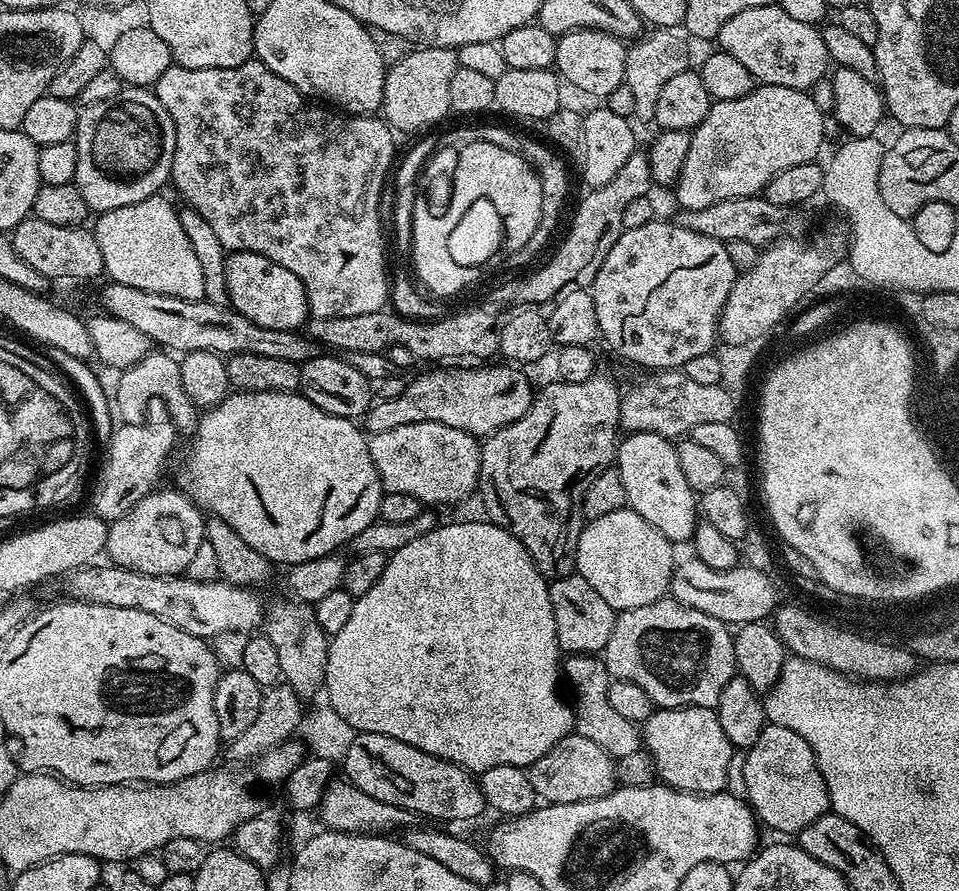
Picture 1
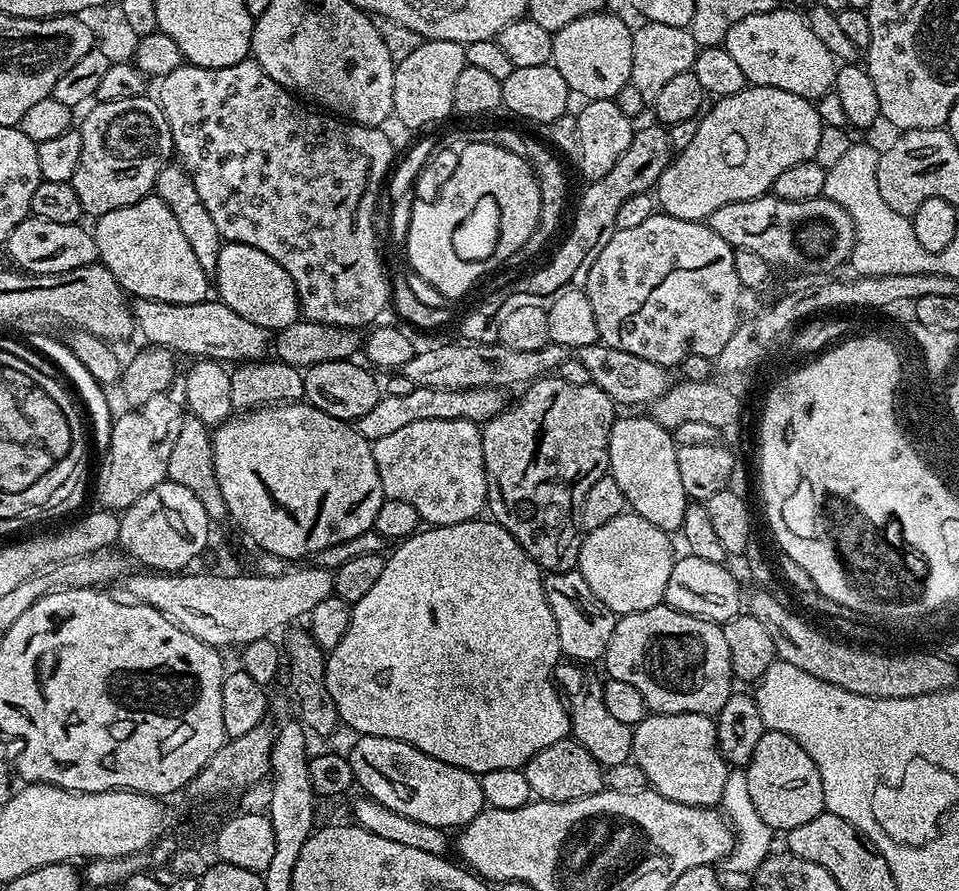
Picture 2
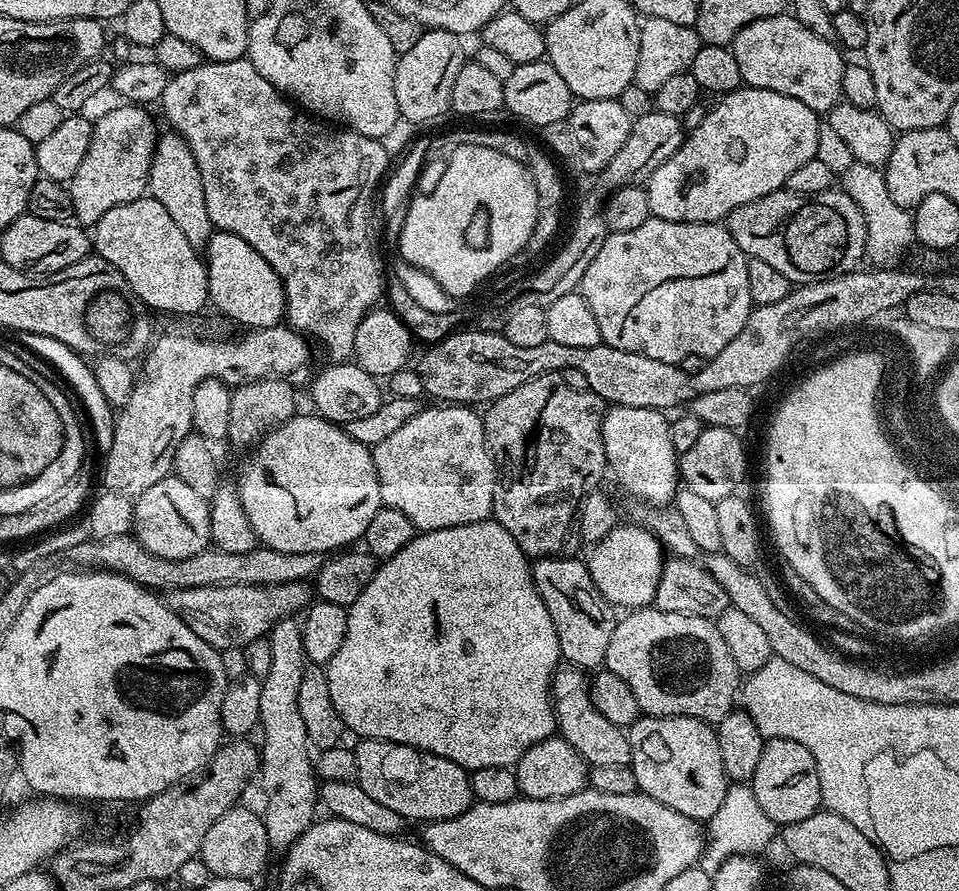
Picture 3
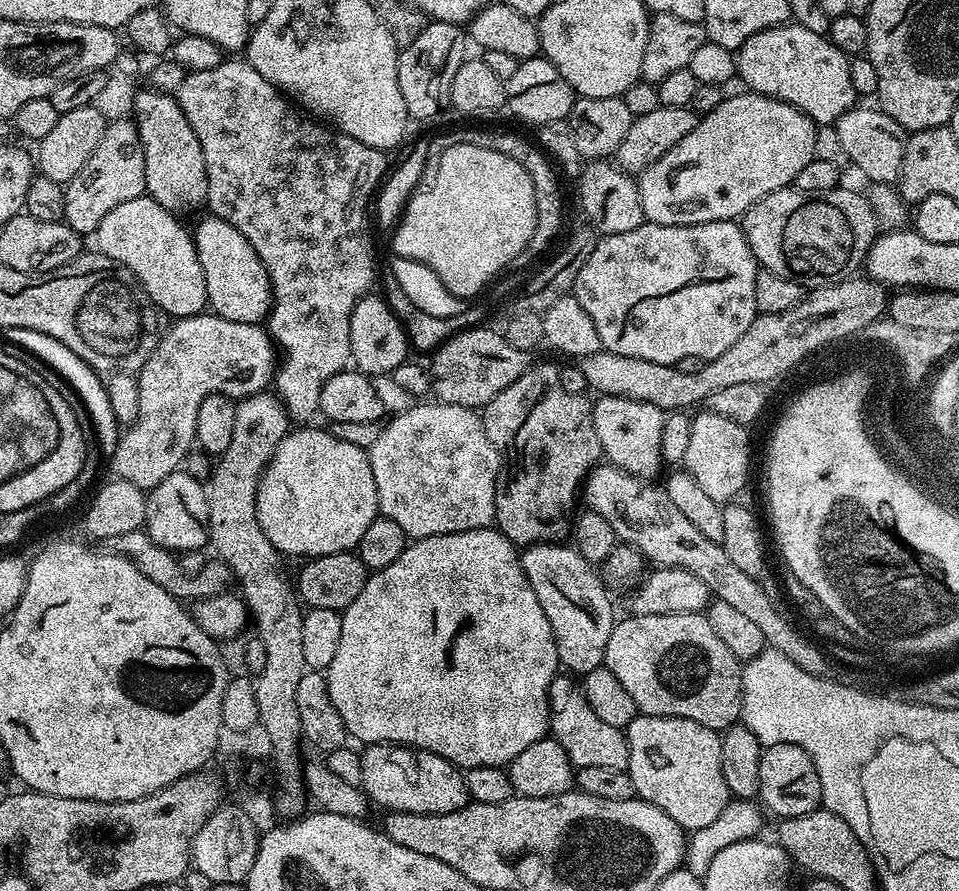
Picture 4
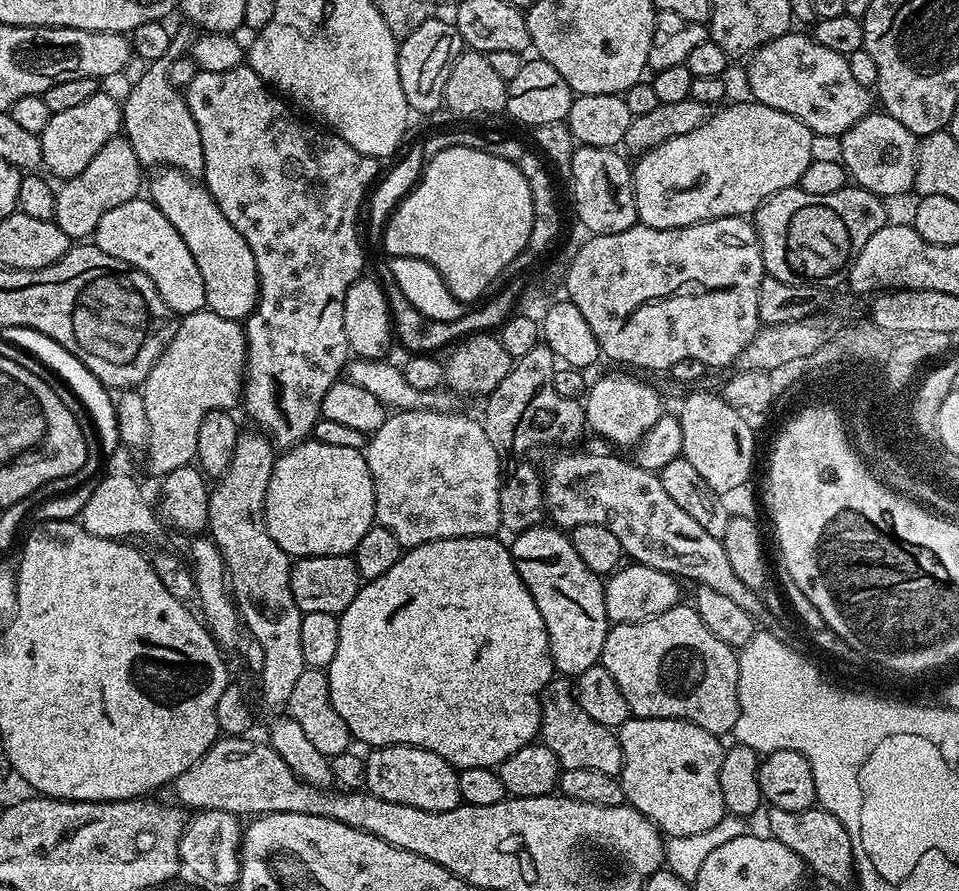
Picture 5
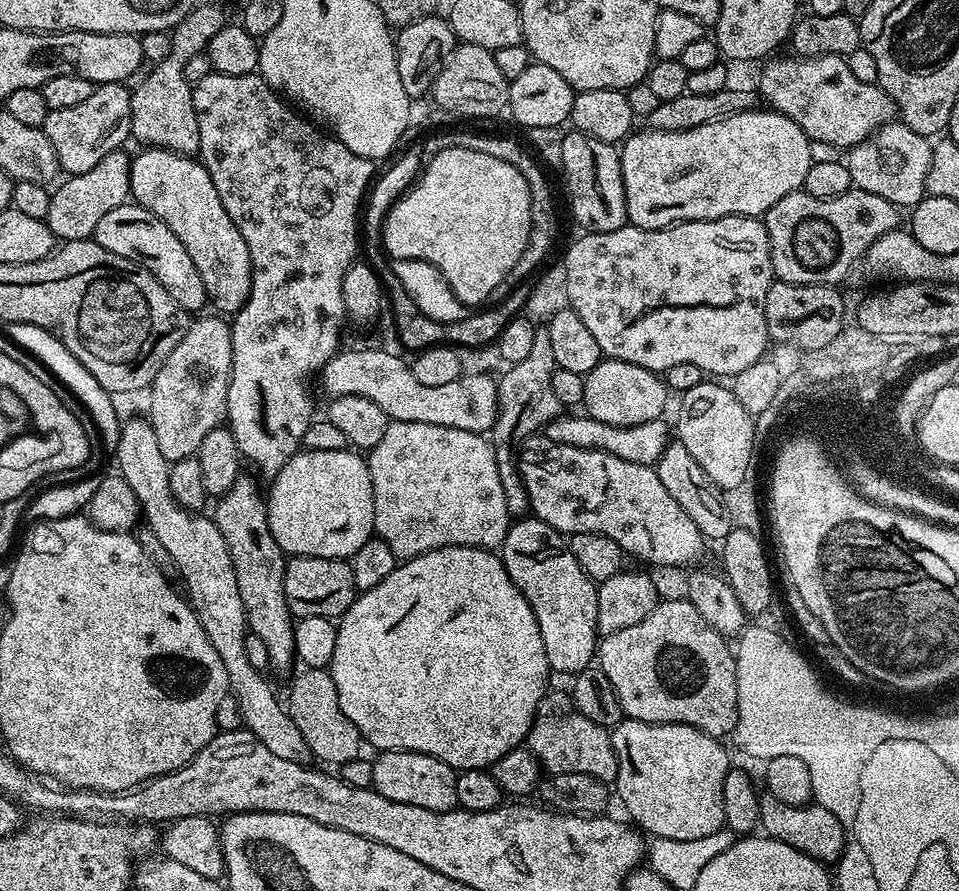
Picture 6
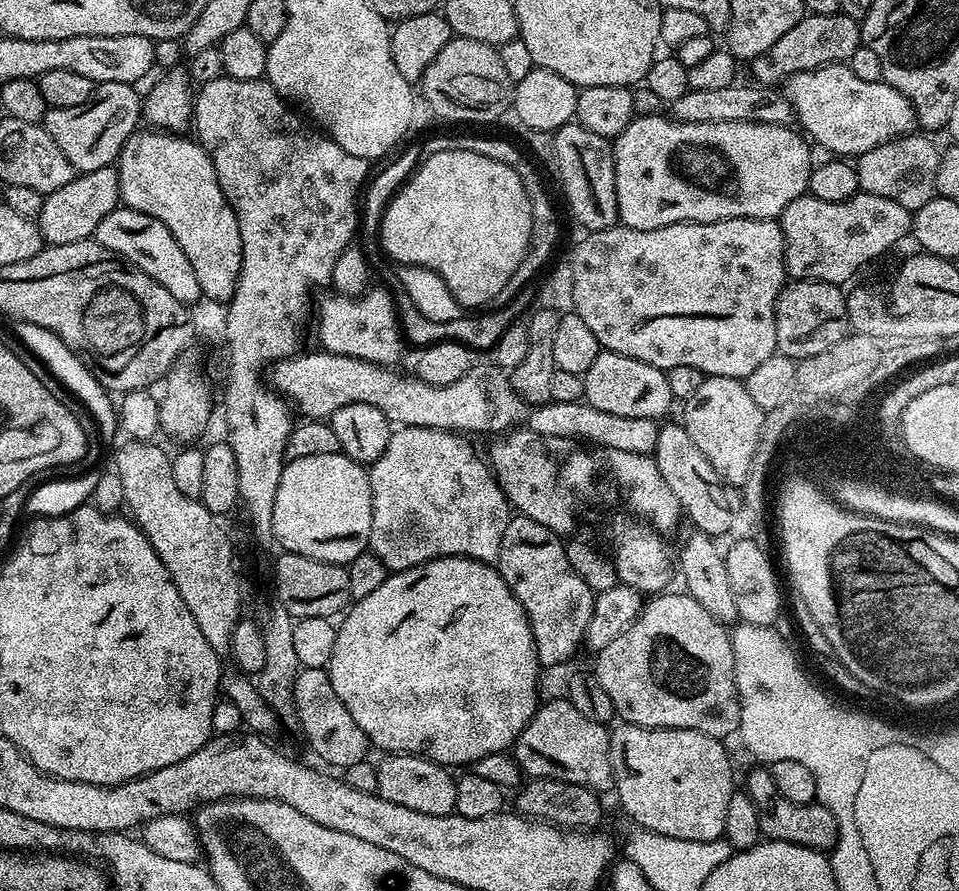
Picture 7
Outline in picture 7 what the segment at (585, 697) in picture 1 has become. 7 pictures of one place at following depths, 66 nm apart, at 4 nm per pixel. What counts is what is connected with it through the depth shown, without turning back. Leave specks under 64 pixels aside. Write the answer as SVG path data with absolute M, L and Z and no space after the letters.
M566 698L548 700L545 704L543 701L537 707L522 734L518 734L514 759L520 765L521 773L528 778L545 776L567 784L586 786L597 794L604 794L614 784L609 729L598 722L590 722L590 718L574 710Z

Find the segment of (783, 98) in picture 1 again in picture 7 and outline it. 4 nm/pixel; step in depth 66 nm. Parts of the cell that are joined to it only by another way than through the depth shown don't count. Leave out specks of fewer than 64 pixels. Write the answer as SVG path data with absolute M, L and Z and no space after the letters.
M636 116L614 138L614 186L623 227L658 230L671 224L709 224L734 218L776 220L794 198L808 192L808 173L814 159L808 153L809 141L795 127L758 122L682 122L665 116Z

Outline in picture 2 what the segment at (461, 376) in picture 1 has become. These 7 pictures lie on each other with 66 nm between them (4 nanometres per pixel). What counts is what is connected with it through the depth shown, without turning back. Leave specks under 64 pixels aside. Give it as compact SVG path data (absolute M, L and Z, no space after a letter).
M415 388L410 394L381 395L368 413L362 414L354 422L354 427L362 438L370 442L381 440L390 434L410 426L410 422L427 420L474 420L487 422L493 420L506 407L505 393L498 388Z

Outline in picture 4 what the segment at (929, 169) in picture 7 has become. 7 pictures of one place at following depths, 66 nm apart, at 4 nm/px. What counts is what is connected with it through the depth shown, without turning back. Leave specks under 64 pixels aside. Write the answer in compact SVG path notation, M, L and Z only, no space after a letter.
M857 106L836 119L834 131L841 150L868 182L895 185L899 181L906 132L898 122L894 122L894 118L890 118L876 106Z

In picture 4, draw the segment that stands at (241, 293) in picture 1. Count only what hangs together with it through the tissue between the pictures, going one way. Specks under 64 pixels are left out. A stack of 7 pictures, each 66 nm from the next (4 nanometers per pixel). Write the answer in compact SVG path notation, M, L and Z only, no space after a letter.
M211 214L205 215L205 220L194 228L196 253L198 262L202 262L202 274L206 278L206 294L208 295L208 308L213 313L230 322L246 322L247 324L260 324L267 321L268 312L272 309L272 280L268 277L266 266L262 266L262 258L254 254L254 246L242 238L230 222Z

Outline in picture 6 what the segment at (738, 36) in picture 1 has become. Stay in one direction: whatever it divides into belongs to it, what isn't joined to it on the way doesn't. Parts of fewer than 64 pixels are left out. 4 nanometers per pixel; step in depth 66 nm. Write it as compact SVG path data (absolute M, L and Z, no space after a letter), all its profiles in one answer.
M777 55L763 65L765 68L760 72L758 92L763 103L765 100L768 103L765 105L771 111L780 112L786 118L790 118L807 134L808 139L817 145L829 144L832 148L847 150L865 140L872 132L878 131L882 125L889 123L897 115L894 102L881 90L880 85L858 82L858 78L854 78L854 73L850 71L845 57L787 55Z

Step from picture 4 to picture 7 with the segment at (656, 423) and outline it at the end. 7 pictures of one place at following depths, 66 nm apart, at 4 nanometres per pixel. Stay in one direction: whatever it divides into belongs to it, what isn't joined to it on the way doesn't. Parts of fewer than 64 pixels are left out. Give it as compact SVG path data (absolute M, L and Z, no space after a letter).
M600 351L583 378L584 400L598 410L606 410L606 414L622 414L626 418L664 418L660 416L666 415L668 407L674 404L665 369L626 358L626 354Z

